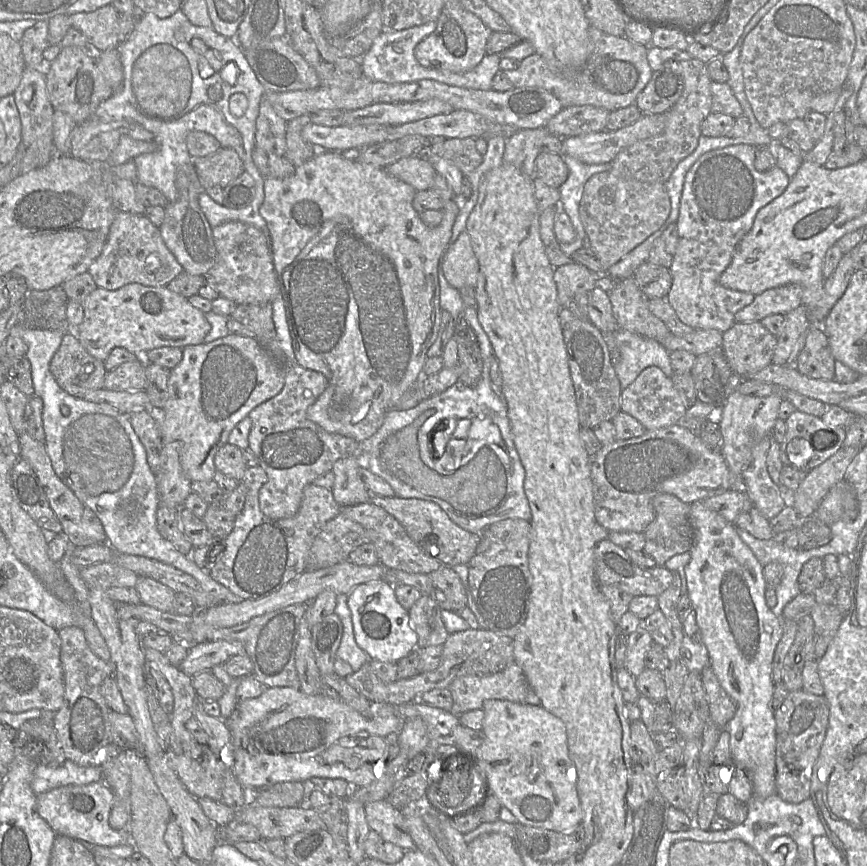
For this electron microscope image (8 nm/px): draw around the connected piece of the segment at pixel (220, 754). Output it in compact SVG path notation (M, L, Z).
M198 700L193 718L207 734L207 745L217 758L229 769L234 765L234 752L231 743L231 733L227 723L222 719L209 716L203 710L203 702Z

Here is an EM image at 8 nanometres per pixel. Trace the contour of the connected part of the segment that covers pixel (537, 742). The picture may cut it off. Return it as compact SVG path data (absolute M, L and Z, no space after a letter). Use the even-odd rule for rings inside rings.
M487 700L482 709L484 720L481 730L485 739L472 758L485 773L490 793L503 807L509 809L521 824L556 832L576 828L582 822L583 810L576 784L570 783L566 778L567 770L575 765L569 757L566 726L563 721L542 706L507 700Z

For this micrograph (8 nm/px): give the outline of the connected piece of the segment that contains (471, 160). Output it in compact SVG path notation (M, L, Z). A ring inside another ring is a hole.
M472 137L446 139L442 157L457 166L464 176L483 162L483 155L476 149L476 139Z

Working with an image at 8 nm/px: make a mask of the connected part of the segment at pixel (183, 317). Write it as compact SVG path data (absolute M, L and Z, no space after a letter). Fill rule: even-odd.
M130 283L117 290L98 287L81 304L84 309L83 321L77 329L71 331L76 333L80 343L91 356L103 362L117 347L125 348L136 355L143 355L160 347L183 349L188 345L202 344L211 329L201 310L192 306L187 298L170 291L167 287L149 287L138 283Z

